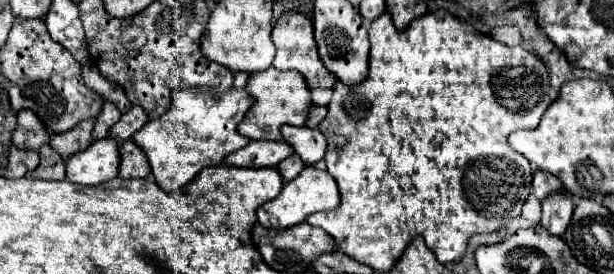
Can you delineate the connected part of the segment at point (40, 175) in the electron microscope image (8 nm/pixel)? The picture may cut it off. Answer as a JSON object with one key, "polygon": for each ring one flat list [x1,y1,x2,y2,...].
{"polygon":[[49,144,43,145,38,152,40,164,38,169,28,173,28,177,32,177,32,179,46,179,46,181,64,181,66,179,66,167,64,164,62,167,62,160,57,160,60,155,50,148]]}

